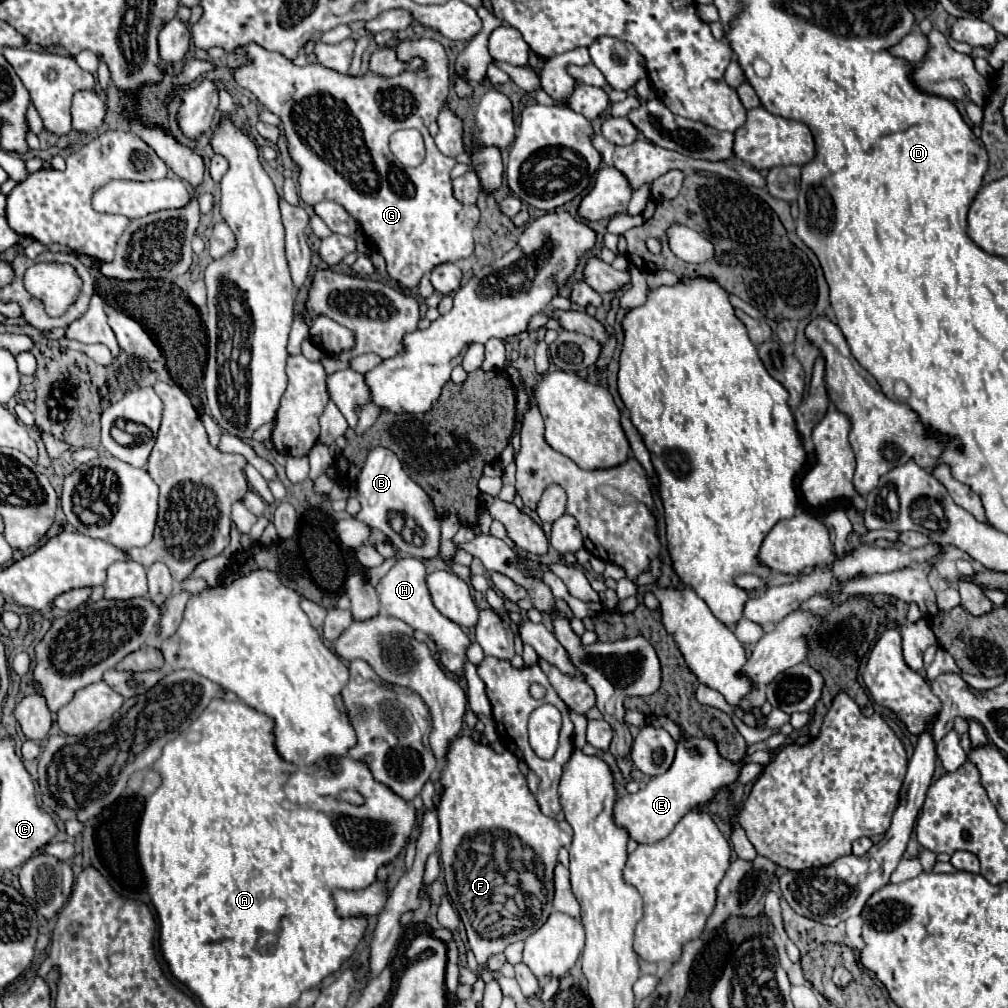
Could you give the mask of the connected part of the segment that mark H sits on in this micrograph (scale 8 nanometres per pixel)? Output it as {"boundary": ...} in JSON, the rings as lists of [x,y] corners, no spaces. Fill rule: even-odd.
{"boundary":[[[413,557],[399,559],[375,587],[379,601],[381,601],[381,609],[387,615],[403,619],[405,623],[409,623],[417,631],[427,631],[441,651],[443,667],[455,675],[463,675],[463,659],[465,659],[465,651],[469,647],[469,637],[463,633],[463,629],[457,623],[453,623],[451,619],[443,617],[437,611],[437,607],[431,601],[425,577],[427,577],[427,571],[425,571],[423,561],[413,559]]]}

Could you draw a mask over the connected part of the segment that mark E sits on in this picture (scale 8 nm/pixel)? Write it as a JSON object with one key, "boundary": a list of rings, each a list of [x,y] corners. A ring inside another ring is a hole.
{"boundary":[[[685,737],[677,743],[677,755],[667,773],[653,777],[645,789],[637,793],[627,793],[615,803],[613,817],[621,829],[627,829],[629,839],[649,845],[667,837],[677,821],[695,809],[699,803],[709,801],[715,791],[733,783],[739,775],[739,765],[723,759],[717,745],[705,737]]]}

